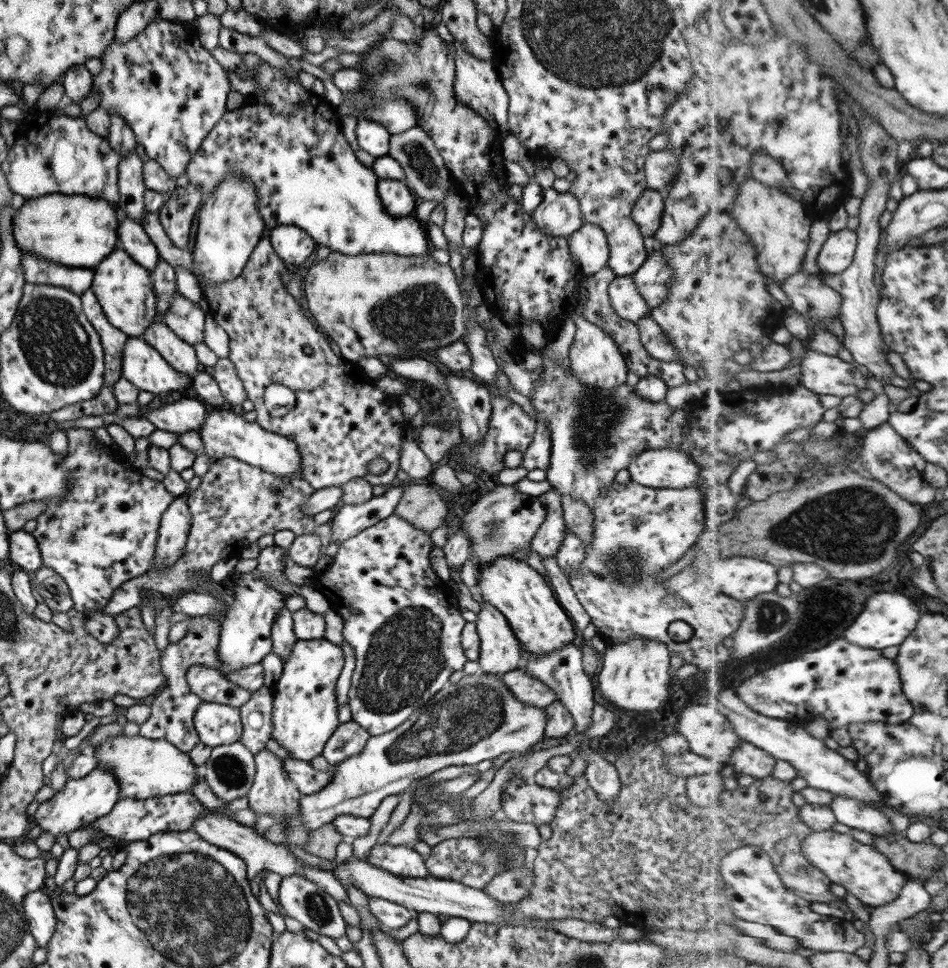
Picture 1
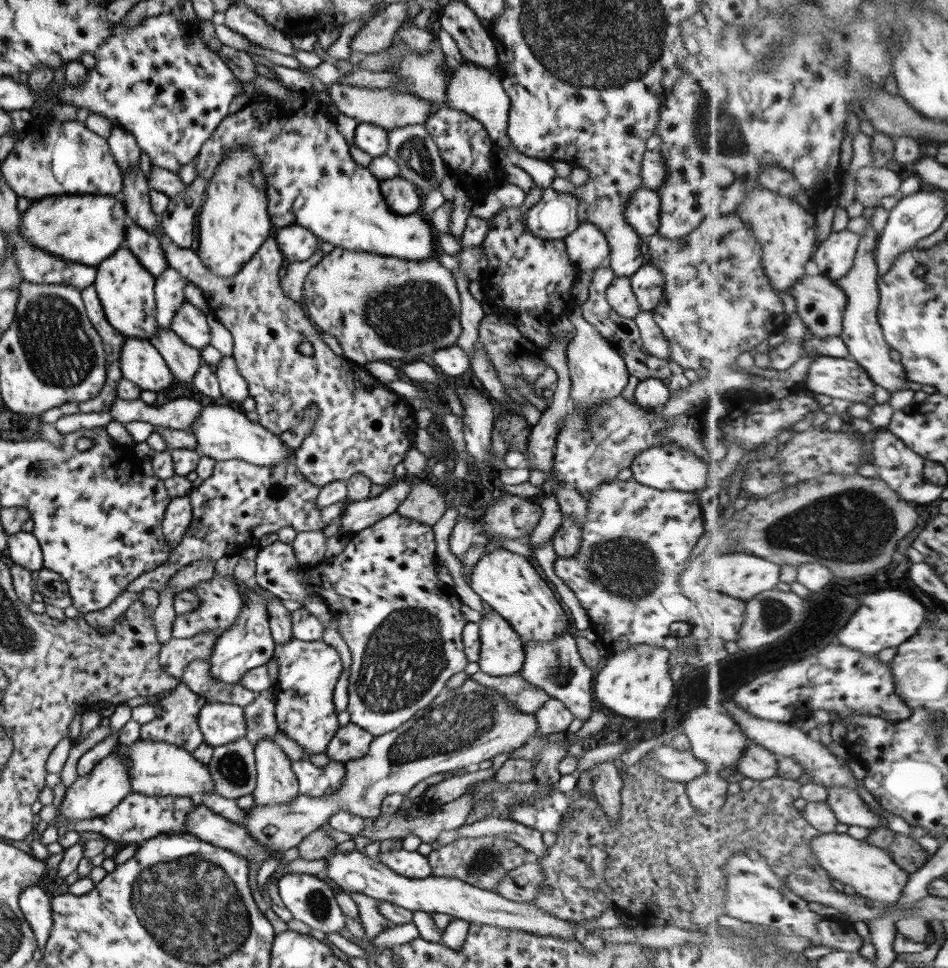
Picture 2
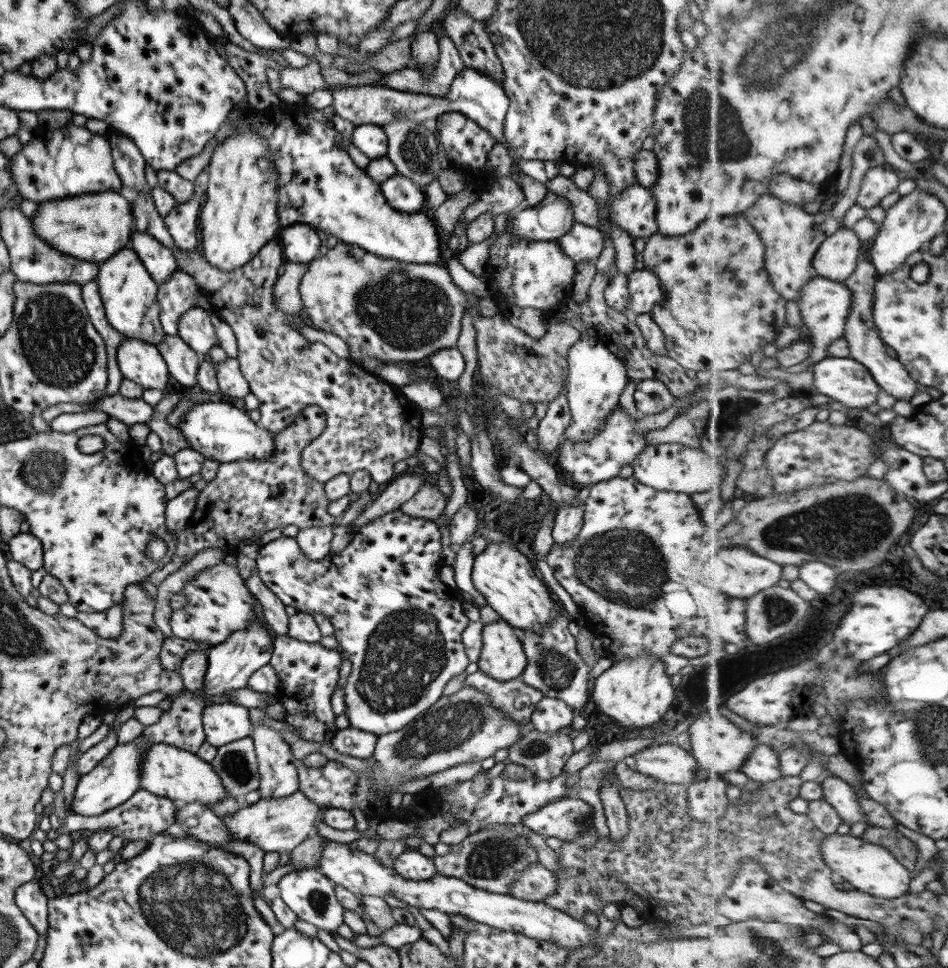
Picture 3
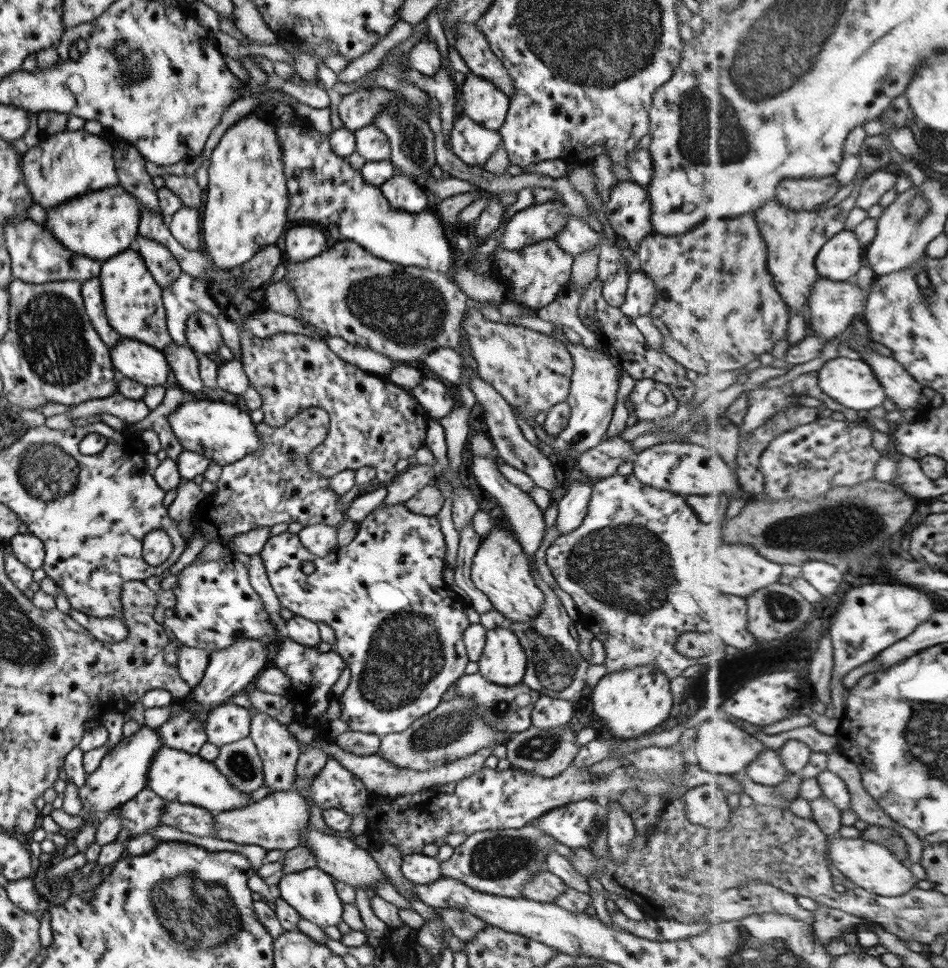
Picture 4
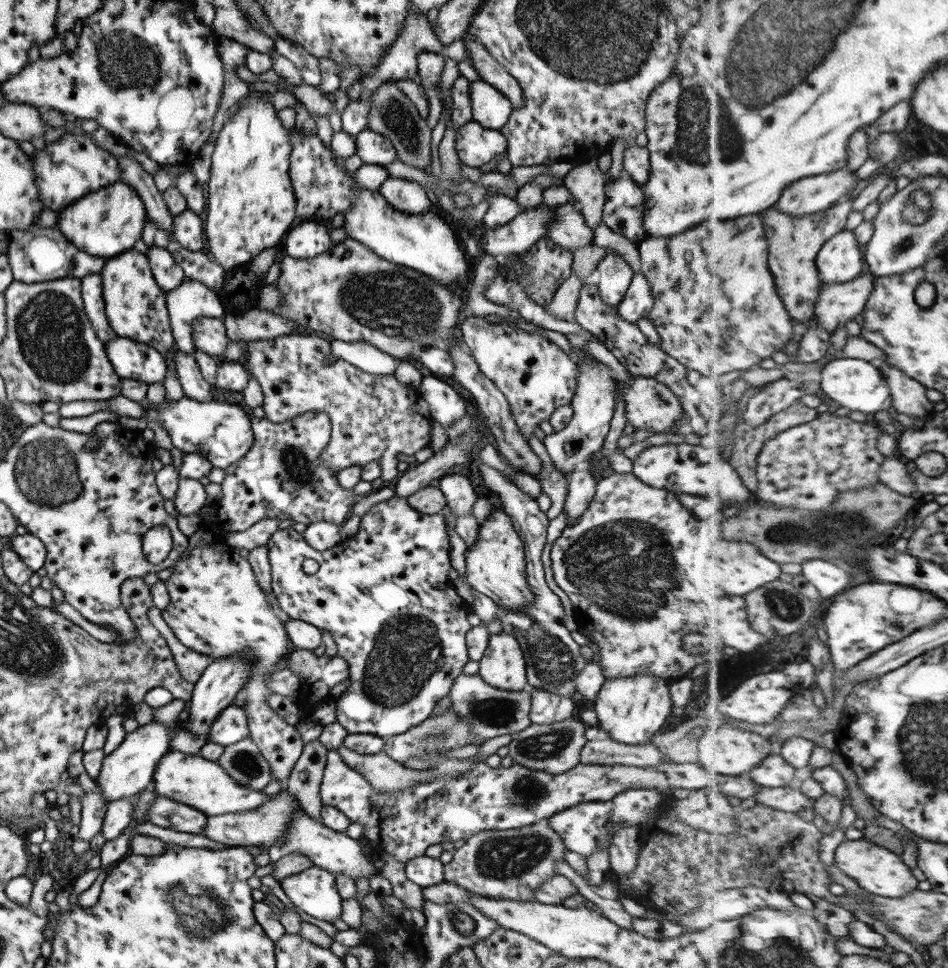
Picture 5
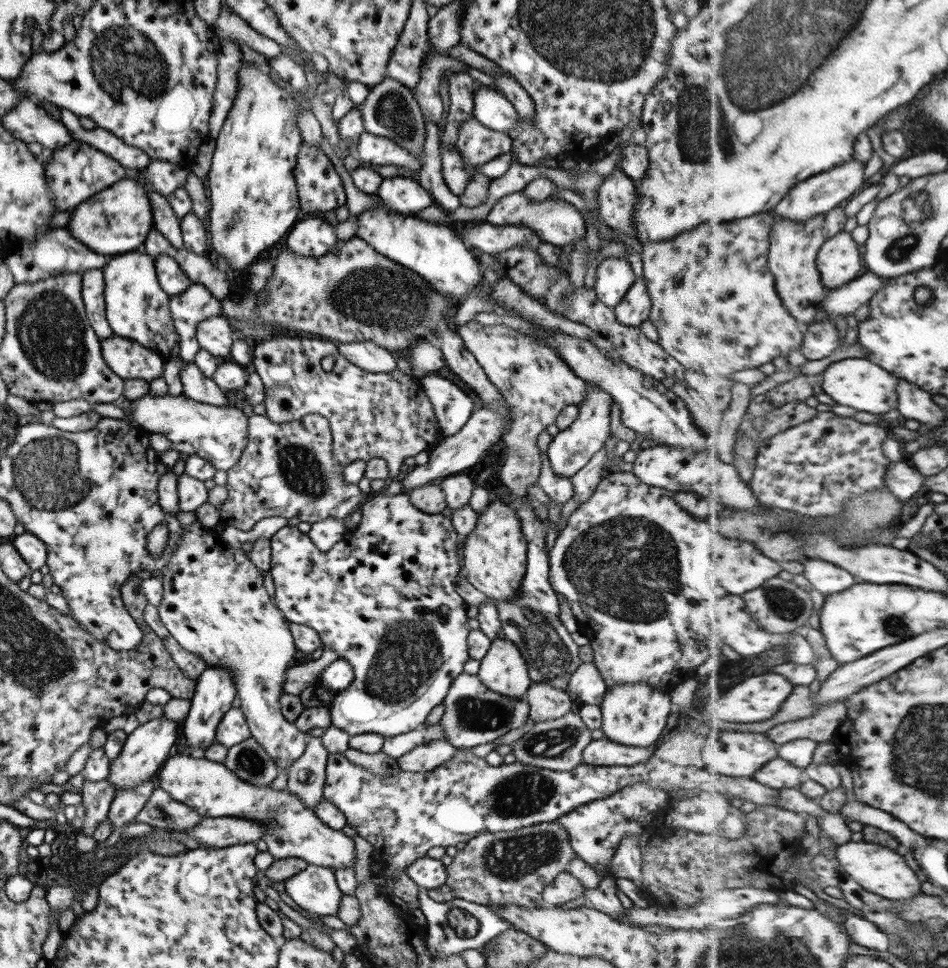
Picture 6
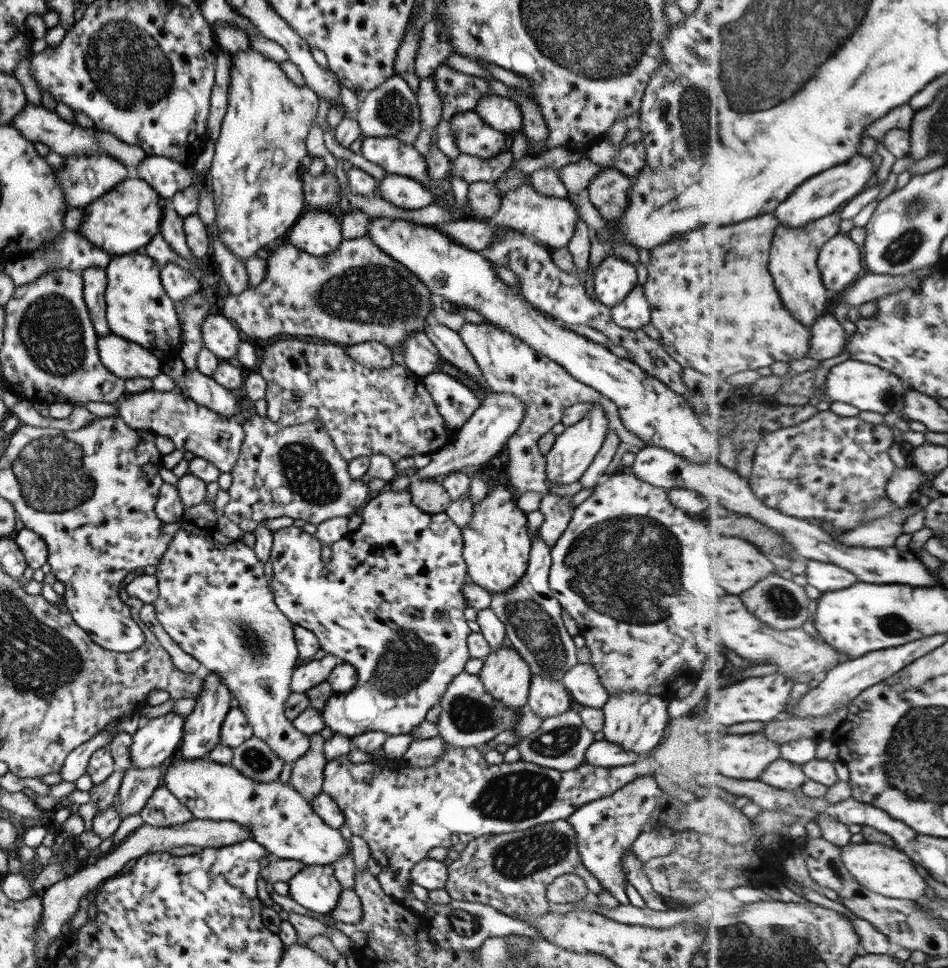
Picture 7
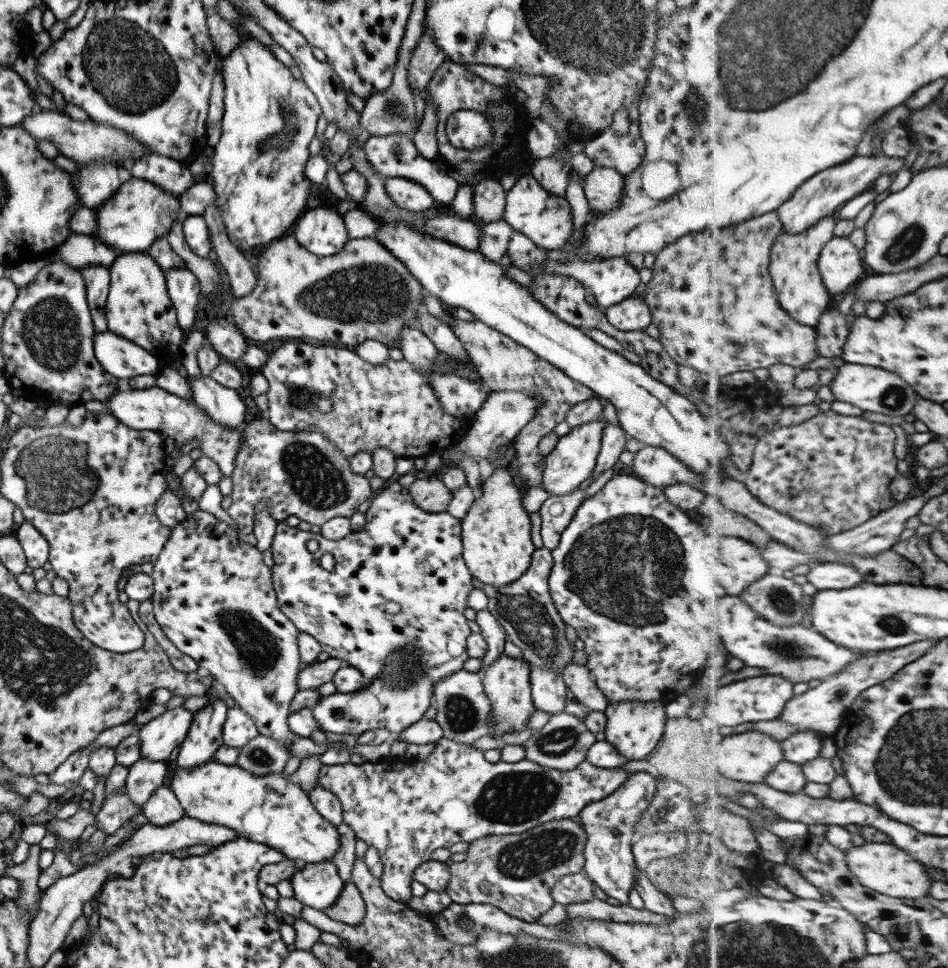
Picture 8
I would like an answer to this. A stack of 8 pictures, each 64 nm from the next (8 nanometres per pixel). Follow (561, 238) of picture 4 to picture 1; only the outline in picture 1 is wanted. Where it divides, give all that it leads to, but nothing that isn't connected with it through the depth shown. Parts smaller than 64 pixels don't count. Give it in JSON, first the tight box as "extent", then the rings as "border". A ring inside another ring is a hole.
{"extent":[566,223,609,275],"border":[[[583,223],[566,239],[580,274],[590,275],[606,266],[609,247],[605,233],[591,223]]]}

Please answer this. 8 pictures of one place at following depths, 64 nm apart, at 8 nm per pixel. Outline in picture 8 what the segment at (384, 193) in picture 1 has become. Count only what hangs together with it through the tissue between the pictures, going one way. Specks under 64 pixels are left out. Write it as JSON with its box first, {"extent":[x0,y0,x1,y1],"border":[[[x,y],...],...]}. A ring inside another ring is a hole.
{"extent":[383,178,434,213],"border":[[[383,178],[385,194],[399,209],[405,209],[413,213],[421,213],[431,207],[434,198],[411,180],[403,178]]]}

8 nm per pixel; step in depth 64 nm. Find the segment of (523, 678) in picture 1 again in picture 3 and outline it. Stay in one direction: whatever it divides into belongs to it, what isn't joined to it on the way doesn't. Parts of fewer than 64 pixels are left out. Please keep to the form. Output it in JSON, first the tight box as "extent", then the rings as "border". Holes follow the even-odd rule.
{"extent":[463,670,544,725],"border":[[[477,670],[468,674],[463,680],[463,687],[473,687],[485,693],[494,707],[500,708],[507,718],[520,725],[529,724],[531,711],[542,700],[544,694],[525,684],[520,677],[500,681],[484,675]],[[521,696],[527,696],[527,704],[515,708],[513,702]]]}

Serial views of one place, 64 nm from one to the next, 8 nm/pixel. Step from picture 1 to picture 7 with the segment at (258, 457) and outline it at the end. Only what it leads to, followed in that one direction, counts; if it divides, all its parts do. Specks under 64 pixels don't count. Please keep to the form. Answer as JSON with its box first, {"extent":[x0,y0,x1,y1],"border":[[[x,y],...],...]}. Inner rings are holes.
{"extent":[114,389,246,472],"border":[[[151,389],[137,394],[124,393],[114,405],[118,410],[118,417],[129,428],[145,429],[155,435],[166,436],[173,442],[175,450],[192,452],[195,457],[213,463],[219,472],[229,472],[237,460],[246,420],[241,413],[223,416],[210,408],[195,404],[181,392],[159,392]]]}

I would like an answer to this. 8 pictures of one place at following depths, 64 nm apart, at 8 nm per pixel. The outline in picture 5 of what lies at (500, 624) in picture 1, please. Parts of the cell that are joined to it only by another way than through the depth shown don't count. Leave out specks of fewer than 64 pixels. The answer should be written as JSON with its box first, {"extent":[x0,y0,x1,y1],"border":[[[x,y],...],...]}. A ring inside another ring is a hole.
{"extent":[478,631,526,691],"border":[[[501,631],[490,634],[483,657],[478,661],[478,675],[485,684],[508,691],[525,691],[526,665],[513,635]]]}

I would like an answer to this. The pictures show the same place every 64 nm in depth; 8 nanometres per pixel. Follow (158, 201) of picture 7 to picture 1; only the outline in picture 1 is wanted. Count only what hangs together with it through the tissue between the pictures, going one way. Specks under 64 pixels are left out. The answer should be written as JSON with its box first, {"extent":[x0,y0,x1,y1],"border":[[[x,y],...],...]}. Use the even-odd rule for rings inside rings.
{"extent":[10,193,119,266],"border":[[[53,193],[26,199],[10,218],[10,236],[20,252],[61,266],[95,266],[117,244],[119,210],[100,198]]]}

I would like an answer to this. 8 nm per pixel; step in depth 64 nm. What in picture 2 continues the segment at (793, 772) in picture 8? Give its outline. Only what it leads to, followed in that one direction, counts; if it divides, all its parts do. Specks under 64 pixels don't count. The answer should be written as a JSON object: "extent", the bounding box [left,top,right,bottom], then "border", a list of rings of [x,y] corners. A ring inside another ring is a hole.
{"extent":[736,743,778,783],"border":[[[751,743],[738,760],[736,770],[741,771],[750,783],[778,776],[778,755],[764,746]]]}

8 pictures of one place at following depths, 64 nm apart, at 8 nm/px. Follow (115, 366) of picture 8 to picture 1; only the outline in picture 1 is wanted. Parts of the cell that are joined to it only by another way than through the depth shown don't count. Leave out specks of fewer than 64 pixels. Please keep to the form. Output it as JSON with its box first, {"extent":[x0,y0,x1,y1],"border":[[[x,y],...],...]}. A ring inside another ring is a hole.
{"extent":[121,337,191,395],"border":[[[127,337],[121,351],[121,374],[135,388],[153,395],[185,392],[191,376],[174,371],[161,355],[140,337]]]}

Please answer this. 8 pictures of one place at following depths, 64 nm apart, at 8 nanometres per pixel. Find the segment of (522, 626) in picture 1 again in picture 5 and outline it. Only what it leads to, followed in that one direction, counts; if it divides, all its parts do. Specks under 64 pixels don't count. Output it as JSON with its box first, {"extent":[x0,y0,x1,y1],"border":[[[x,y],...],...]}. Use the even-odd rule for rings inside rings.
{"extent":[463,508,532,610],"border":[[[501,508],[491,509],[485,522],[478,527],[477,541],[465,552],[463,576],[479,594],[487,596],[499,610],[522,610],[532,601],[525,578],[526,563],[519,535],[511,527],[511,518]]]}

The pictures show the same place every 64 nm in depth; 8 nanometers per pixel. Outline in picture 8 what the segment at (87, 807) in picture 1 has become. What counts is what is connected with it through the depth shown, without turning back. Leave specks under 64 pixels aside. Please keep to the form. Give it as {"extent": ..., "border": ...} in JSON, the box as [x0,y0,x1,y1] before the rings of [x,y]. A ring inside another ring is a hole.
{"extent":[138,708,192,761],"border":[[[184,708],[161,712],[147,723],[138,726],[138,751],[145,760],[166,761],[173,748],[178,748],[192,721],[192,714]]]}

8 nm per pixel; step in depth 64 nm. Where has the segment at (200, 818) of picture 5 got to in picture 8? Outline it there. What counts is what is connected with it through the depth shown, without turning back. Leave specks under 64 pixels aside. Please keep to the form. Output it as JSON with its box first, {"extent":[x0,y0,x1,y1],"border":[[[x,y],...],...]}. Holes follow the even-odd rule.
{"extent":[140,785,185,827],"border":[[[167,785],[158,786],[142,804],[140,813],[147,818],[149,824],[158,827],[171,824],[185,815],[175,794]]]}

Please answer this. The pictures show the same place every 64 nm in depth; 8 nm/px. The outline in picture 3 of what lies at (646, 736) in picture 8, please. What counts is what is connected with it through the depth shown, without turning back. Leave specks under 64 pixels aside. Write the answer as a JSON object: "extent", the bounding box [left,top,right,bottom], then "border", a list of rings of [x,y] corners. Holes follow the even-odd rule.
{"extent":[592,656,678,730],"border":[[[637,656],[611,664],[593,680],[592,702],[603,714],[625,730],[639,730],[657,722],[678,694],[663,672],[663,664],[657,656]]]}

